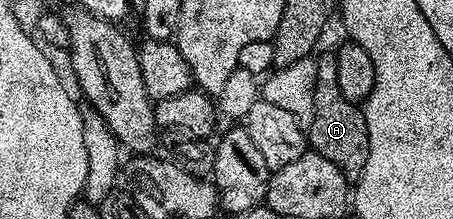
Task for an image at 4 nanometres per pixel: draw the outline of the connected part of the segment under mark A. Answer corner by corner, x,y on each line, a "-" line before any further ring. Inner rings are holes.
335,55
319,57
318,78
314,90
314,118
306,130
306,135
311,151
334,162
334,166
342,170
348,181
355,182
360,179
362,170
366,170
366,158
370,154
366,122
363,111
346,98
342,98
342,90
338,90

